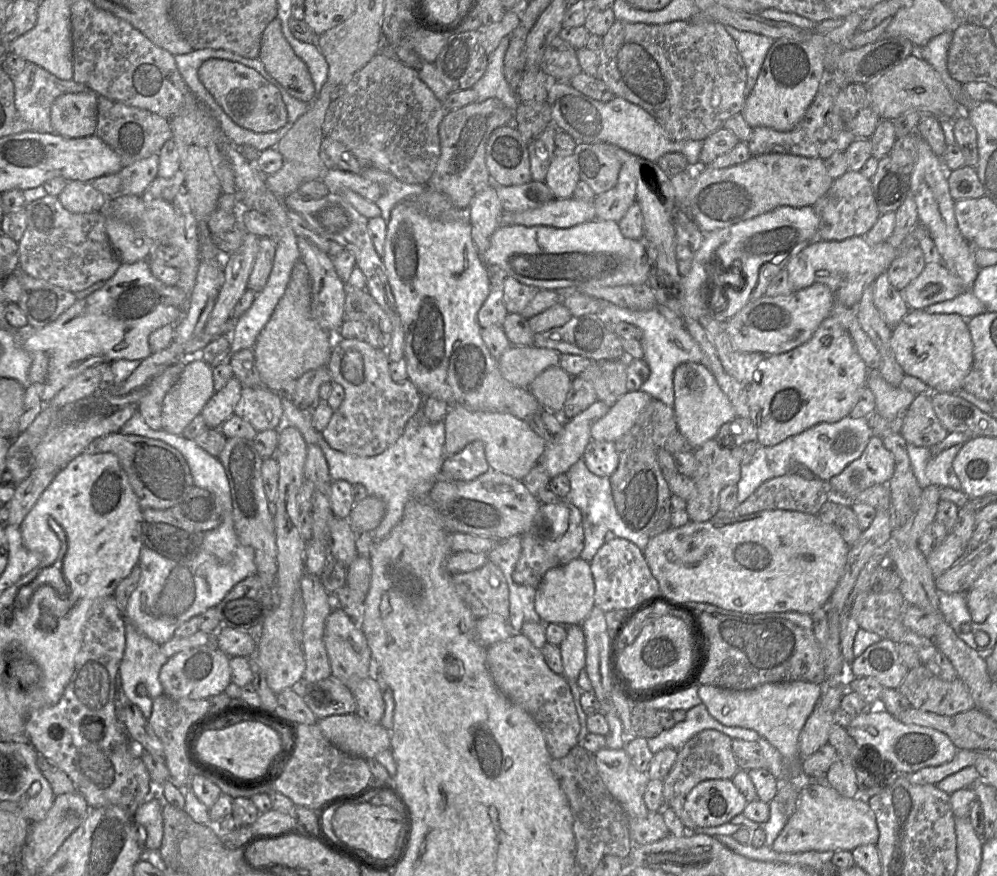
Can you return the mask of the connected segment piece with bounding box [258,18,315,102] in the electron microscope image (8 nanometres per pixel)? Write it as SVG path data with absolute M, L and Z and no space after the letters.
M277 18L262 34L258 59L291 96L304 102L314 100L315 87L308 67L284 37L281 21Z

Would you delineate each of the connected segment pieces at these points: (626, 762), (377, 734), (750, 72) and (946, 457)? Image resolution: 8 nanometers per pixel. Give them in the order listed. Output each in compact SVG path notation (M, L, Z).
M605 747L594 756L601 779L626 812L629 822L643 818L648 813L643 799L649 781L647 773L633 766L624 748Z
M356 713L332 715L318 720L323 735L336 747L350 755L364 759L374 758L379 752L390 749L391 730L380 723L371 723Z
M726 26L726 31L734 39L746 66L745 95L747 98L757 82L763 62L775 40L761 34L741 31L731 26Z
M907 444L914 475L924 489L931 485L962 491L961 482L953 469L953 460L964 444L958 444L934 455L931 448Z

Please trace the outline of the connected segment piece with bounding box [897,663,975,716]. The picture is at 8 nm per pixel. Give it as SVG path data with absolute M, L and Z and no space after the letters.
M923 663L908 671L897 690L909 700L911 707L938 715L952 716L975 708L961 679L944 681Z

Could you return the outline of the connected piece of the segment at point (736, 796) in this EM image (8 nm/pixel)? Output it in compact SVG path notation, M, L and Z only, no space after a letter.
M731 779L704 780L685 796L685 809L696 827L728 823L747 803Z

